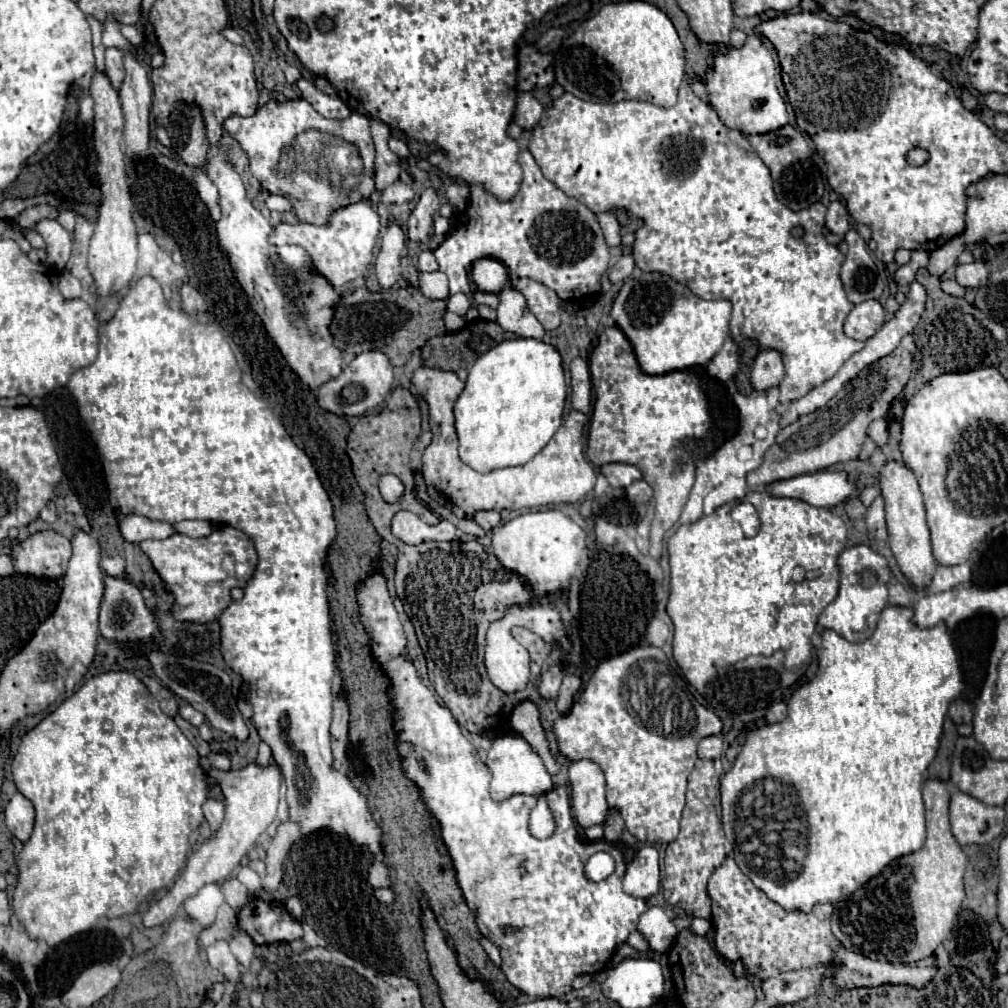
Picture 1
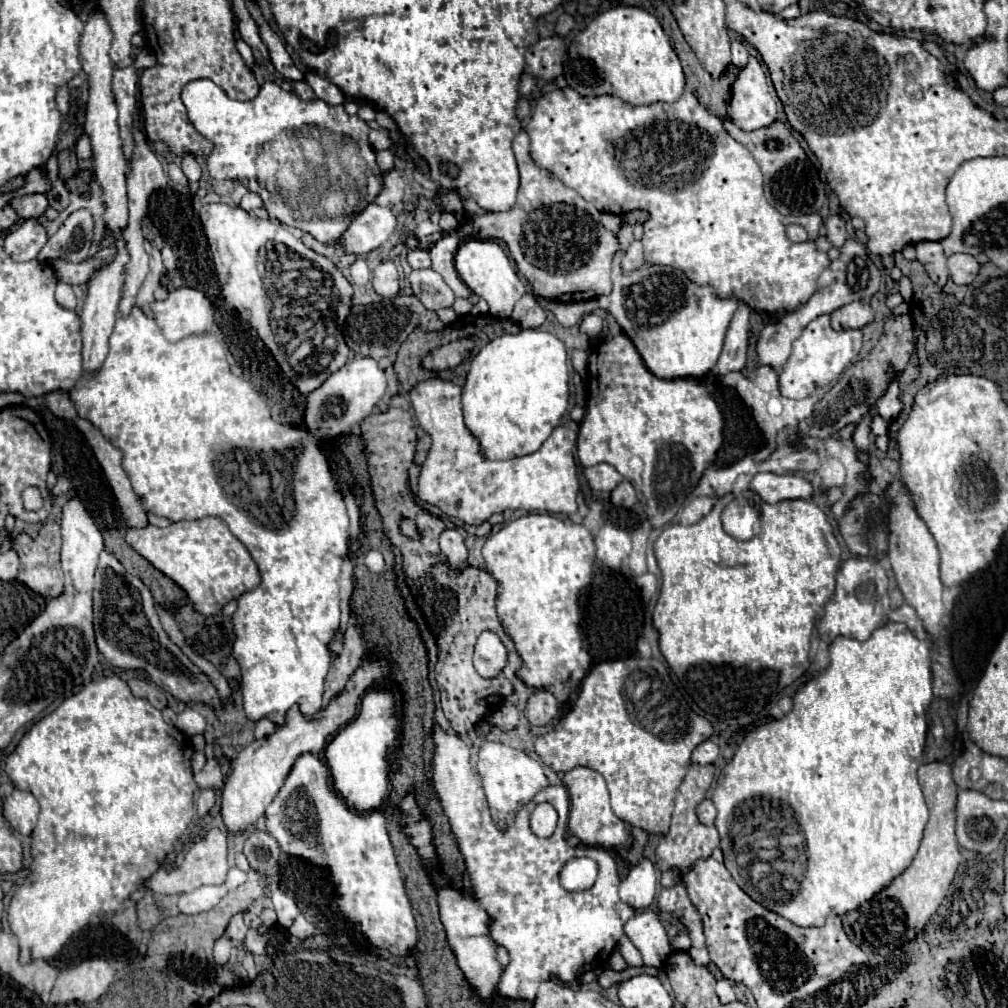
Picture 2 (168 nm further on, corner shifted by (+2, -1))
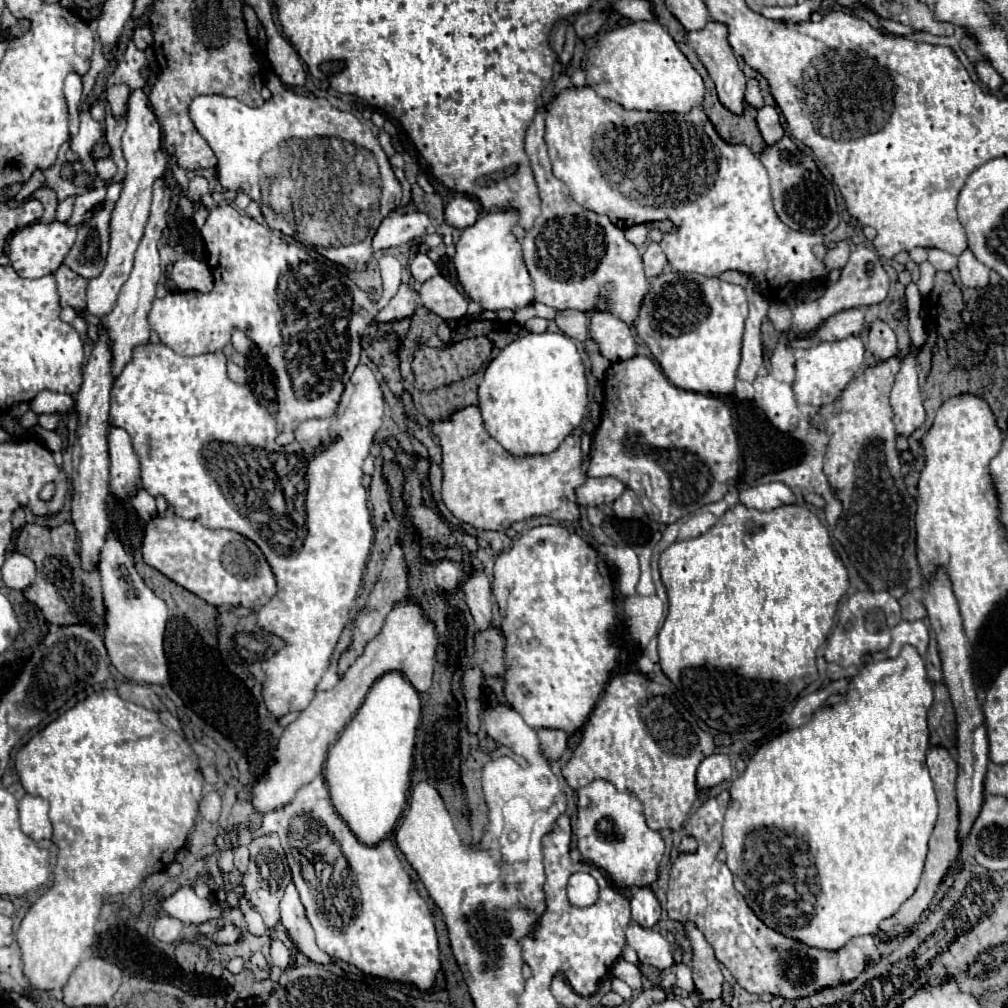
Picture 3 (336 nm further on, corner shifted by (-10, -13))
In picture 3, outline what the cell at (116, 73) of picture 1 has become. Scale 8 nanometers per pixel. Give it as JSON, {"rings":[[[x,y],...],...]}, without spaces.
{"rings":[[[142,88],[134,90],[126,102],[126,130],[122,136],[122,150],[128,164],[128,172],[122,184],[120,198],[112,212],[112,220],[110,220],[110,252],[108,252],[104,270],[96,278],[90,278],[86,288],[86,304],[88,304],[86,308],[90,314],[100,318],[112,312],[118,292],[130,276],[130,270],[134,264],[134,252],[140,244],[144,226],[148,222],[148,212],[152,202],[152,184],[166,170],[166,154],[162,148],[161,128],[156,122],[154,112],[148,108],[148,96]]]}

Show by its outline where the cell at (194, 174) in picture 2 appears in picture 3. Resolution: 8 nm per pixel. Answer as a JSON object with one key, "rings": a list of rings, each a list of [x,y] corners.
{"rings":[[[196,176],[196,178],[190,180],[190,188],[188,188],[186,196],[188,196],[192,202],[198,204],[200,196],[204,196],[204,194],[208,194],[208,192],[210,192],[210,188],[208,188],[208,180],[202,178],[202,176]]]}

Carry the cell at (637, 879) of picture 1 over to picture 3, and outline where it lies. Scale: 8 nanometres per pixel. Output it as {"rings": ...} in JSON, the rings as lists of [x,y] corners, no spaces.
{"rings":[[[642,886],[630,900],[632,908],[632,920],[640,926],[654,926],[660,920],[662,906],[658,902],[658,896],[654,892],[654,886]]]}

